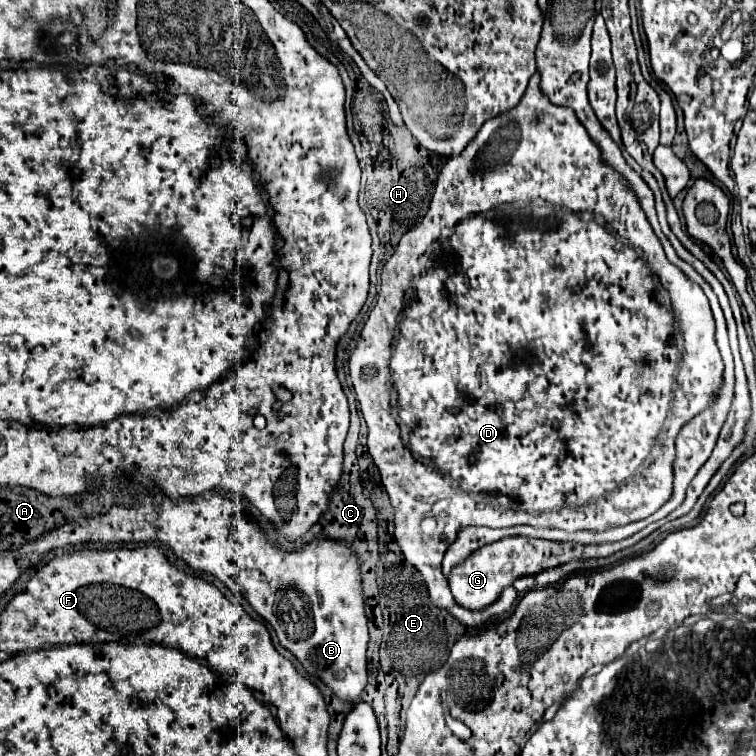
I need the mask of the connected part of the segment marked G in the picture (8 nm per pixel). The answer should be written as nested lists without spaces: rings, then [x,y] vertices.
[[[508,537],[474,551],[474,555],[470,555],[466,561],[462,561],[452,569],[448,583],[454,599],[462,603],[464,609],[482,611],[492,603],[496,603],[502,589],[512,585],[522,575],[536,575],[538,571],[548,571],[550,567],[558,567],[562,563],[568,563],[570,559],[592,559],[592,557],[598,557],[594,545],[578,545],[578,549],[574,551],[562,551],[562,543],[526,539],[526,537]]]

